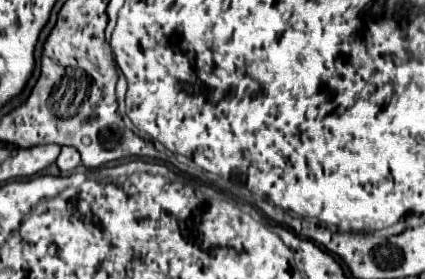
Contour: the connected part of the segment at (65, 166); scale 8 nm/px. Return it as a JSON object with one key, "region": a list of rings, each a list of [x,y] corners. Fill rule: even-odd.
{"region":[[[66,146],[66,148],[60,150],[60,156],[56,158],[56,166],[60,168],[62,174],[72,172],[78,164],[80,164],[80,154],[78,154],[78,150],[74,150],[74,148],[70,148],[70,146]]]}

